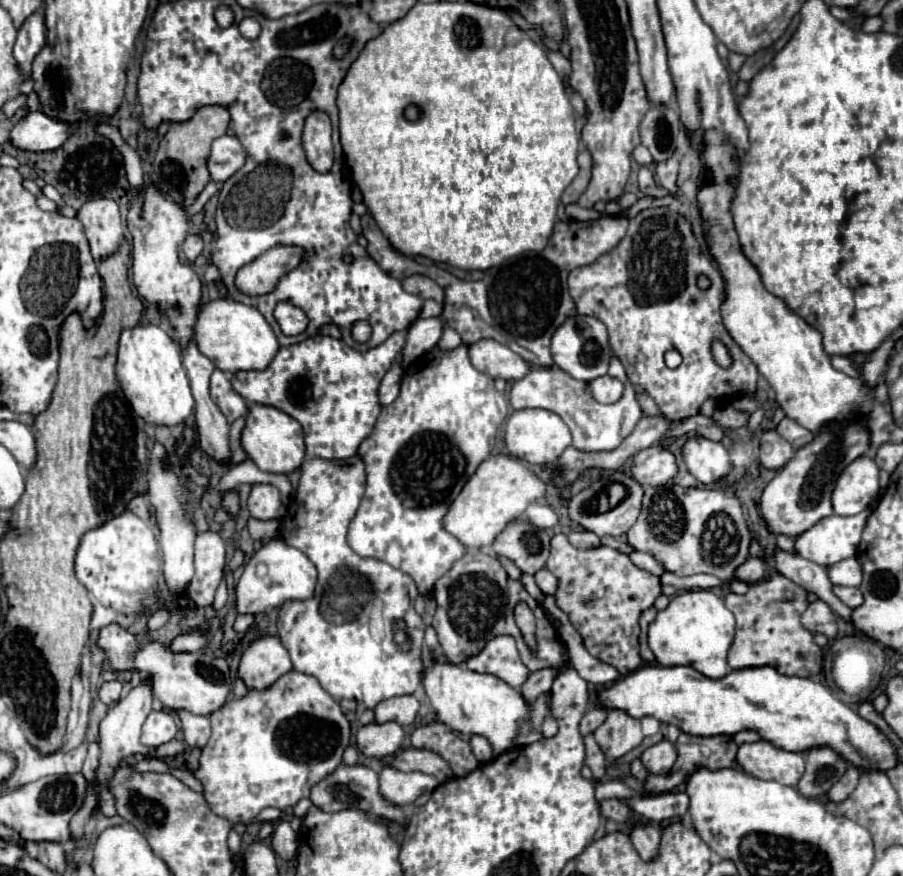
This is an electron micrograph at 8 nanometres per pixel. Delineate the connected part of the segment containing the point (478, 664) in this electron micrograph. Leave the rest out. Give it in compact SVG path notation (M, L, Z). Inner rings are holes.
M512 636L492 638L492 642L488 642L488 646L480 650L480 654L474 654L472 658L468 658L466 668L474 672L494 674L512 688L520 688L530 674L518 656L516 642Z

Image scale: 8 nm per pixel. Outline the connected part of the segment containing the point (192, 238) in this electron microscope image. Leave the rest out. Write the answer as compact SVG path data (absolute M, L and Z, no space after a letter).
M190 234L184 244L182 244L182 254L186 256L188 262L194 262L200 254L202 254L202 248L204 248L204 242L202 242L202 236L198 234Z

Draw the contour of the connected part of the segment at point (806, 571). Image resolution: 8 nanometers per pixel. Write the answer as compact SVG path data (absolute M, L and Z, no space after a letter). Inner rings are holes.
M782 548L774 550L774 562L776 562L776 570L780 574L784 574L786 578L790 578L794 584L806 588L808 592L816 594L820 600L824 600L836 614L840 614L842 618L850 620L850 608L844 606L832 592L832 582L826 574L826 568L818 566L816 562L810 562L794 552L784 552Z

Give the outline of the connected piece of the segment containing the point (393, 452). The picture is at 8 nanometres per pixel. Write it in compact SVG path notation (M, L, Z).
M460 344L460 346L456 346L454 350L448 350L448 352L440 352L440 350L432 352L432 350L430 350L428 354L420 356L416 362L412 362L412 364L404 370L398 398L396 398L392 404L388 404L388 406L382 408L380 418L376 420L376 426L374 426L372 434L360 444L358 456L362 458L362 462L364 462L364 466L366 466L366 494L364 494L364 498L362 498L362 502L360 502L360 508L358 508L356 516L354 516L354 520L352 520L350 526L348 526L348 546L352 546L352 550L354 550L356 554L364 556L364 558L378 558L378 560L382 560L382 562L386 562L386 564L390 564L390 566L394 566L394 568L398 568L398 570L410 574L412 580L414 580L416 586L418 586L418 592L424 594L424 596L430 594L434 582L436 582L440 576L444 576L444 574L450 570L450 566L456 562L456 558L460 558L460 556L466 552L466 546L464 546L456 536L452 536L452 534L448 534L448 532L444 530L444 524L442 524L444 514L448 512L450 500L454 500L454 498L460 494L462 486L464 486L464 484L468 482L468 478L476 472L476 468L480 466L480 462L490 456L492 446L494 446L494 436L496 436L498 428L502 426L502 422L506 420L506 416L508 416L508 402L506 402L506 398L494 388L494 380L492 380L488 374L478 372L478 370L470 364L468 346L466 346L466 344Z

